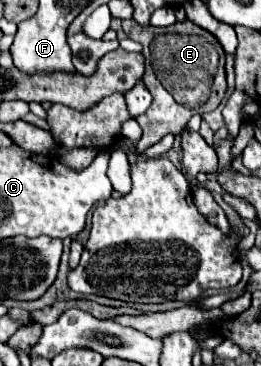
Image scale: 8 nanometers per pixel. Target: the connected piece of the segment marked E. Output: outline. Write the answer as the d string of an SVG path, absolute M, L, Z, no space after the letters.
M125 19L123 31L127 33L127 37L143 45L143 81L153 95L151 107L137 117L137 123L143 129L143 137L135 143L135 147L141 153L143 149L155 145L167 133L181 135L183 127L193 115L205 113L207 109L217 109L217 105L225 97L225 75L217 77L217 71L225 71L225 51L209 31L199 29L189 19L177 21L169 27L143 27L133 19Z

